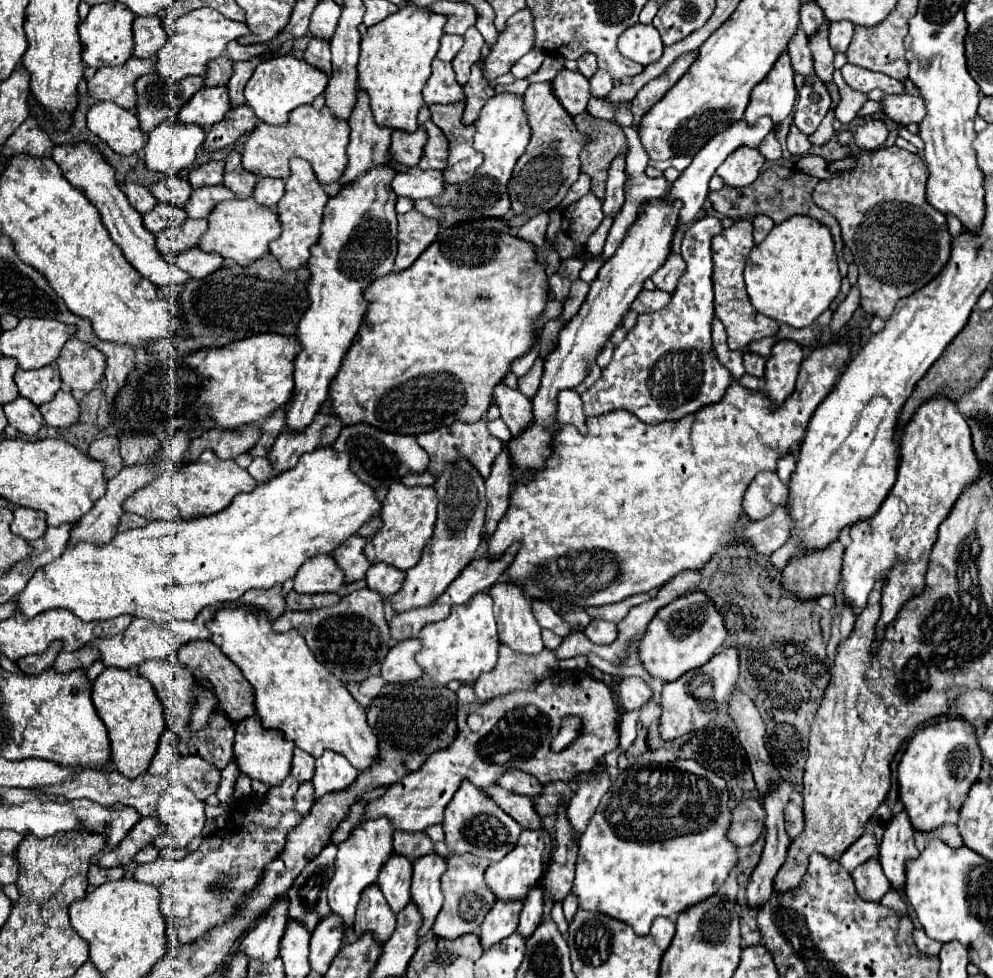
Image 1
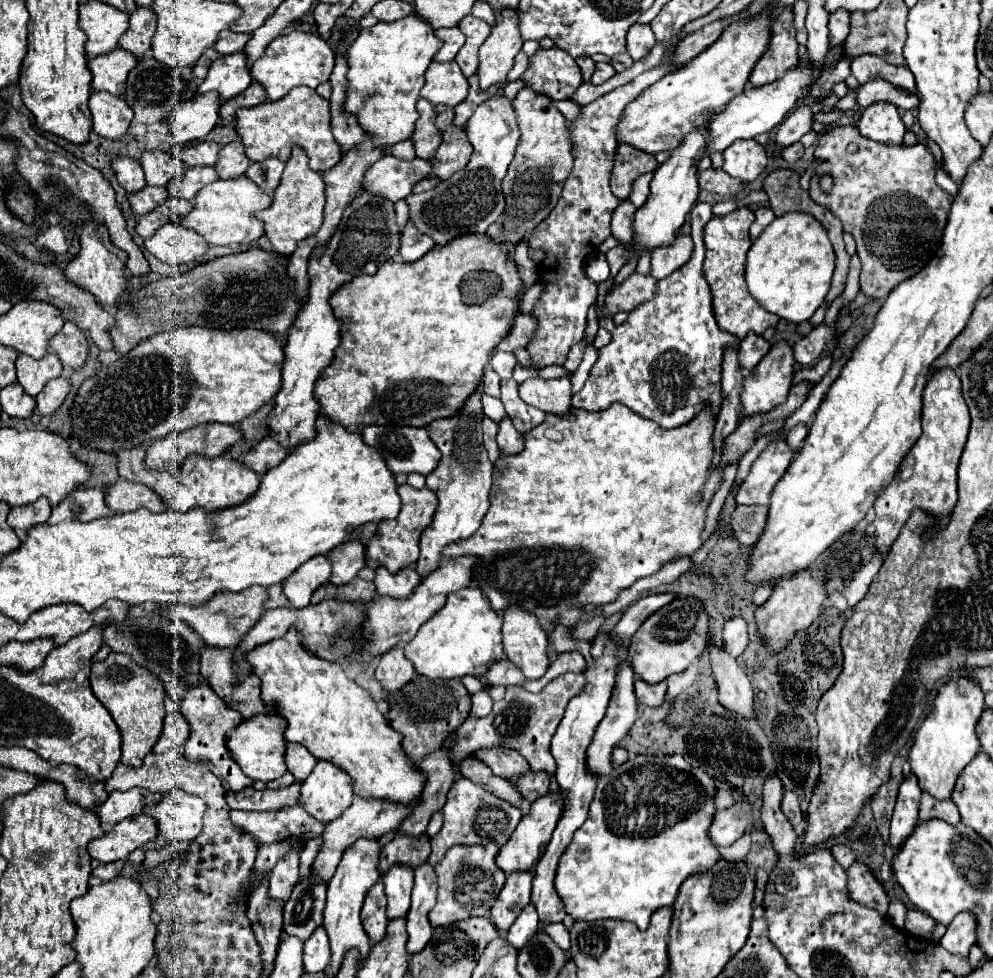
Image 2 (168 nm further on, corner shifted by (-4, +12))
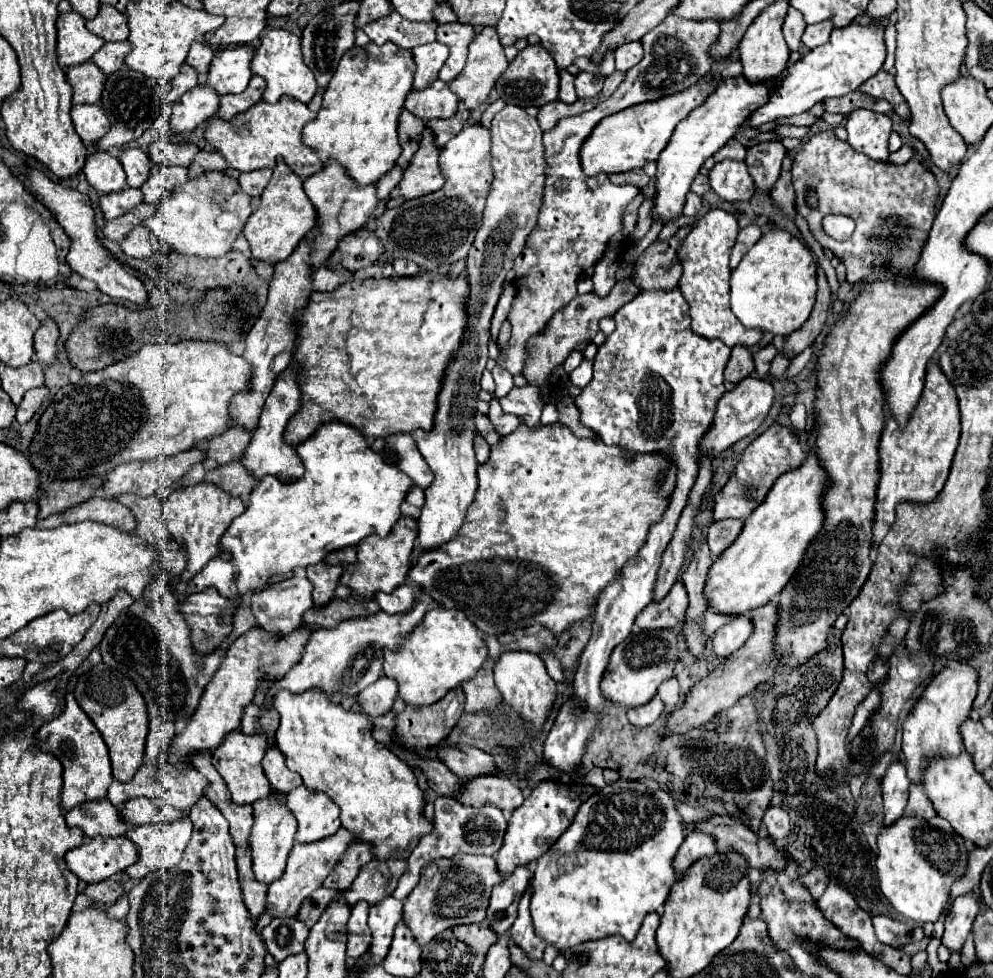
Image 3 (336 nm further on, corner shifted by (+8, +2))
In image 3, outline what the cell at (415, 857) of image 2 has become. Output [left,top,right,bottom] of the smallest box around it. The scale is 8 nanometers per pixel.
[344,859,406,907]

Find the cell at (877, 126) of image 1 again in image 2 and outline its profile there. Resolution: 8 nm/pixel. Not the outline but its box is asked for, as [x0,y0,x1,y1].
[858,103,906,143]

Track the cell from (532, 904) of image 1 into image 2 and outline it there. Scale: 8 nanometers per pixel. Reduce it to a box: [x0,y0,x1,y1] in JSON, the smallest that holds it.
[506,903,538,949]

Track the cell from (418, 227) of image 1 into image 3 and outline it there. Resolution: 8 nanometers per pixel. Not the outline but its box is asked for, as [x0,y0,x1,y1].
[394,259,420,277]

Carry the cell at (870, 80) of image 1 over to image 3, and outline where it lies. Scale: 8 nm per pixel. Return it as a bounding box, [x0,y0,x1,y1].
[860,71,910,119]

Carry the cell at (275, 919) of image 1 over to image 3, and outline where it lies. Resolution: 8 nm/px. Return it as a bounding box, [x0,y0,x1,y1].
[250,793,296,885]

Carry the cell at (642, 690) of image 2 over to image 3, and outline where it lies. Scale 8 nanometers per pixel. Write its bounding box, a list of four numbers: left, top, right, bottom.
[628,695,664,727]

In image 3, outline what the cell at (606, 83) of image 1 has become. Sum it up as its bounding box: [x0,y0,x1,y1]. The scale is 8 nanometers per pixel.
[574,71,604,99]

